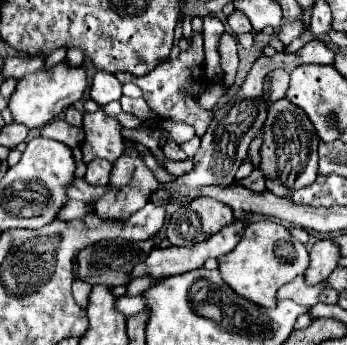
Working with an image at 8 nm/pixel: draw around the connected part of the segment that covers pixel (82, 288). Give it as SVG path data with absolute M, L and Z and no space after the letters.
M74 258L74 282L72 282L72 294L74 294L74 300L82 306L82 308L86 308L86 296L90 294L90 284L86 284L86 282L82 282L80 278L78 278L78 260Z

